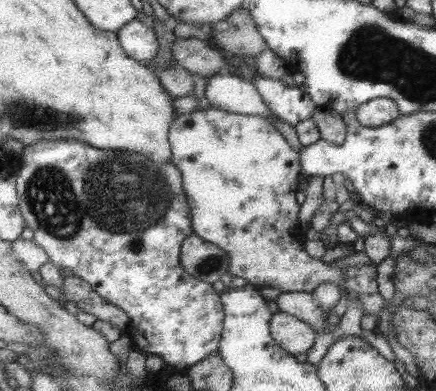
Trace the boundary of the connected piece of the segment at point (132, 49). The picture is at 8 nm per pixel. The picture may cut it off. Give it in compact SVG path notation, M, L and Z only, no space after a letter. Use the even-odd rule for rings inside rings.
M140 20L127 22L117 34L128 58L143 62L153 59L159 53L159 42L156 42L154 29L146 28Z

